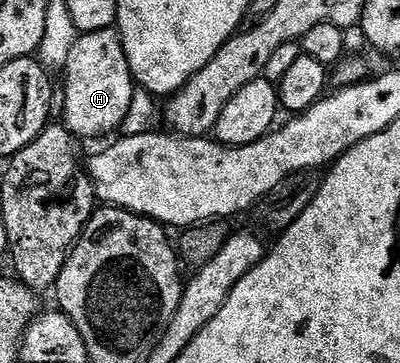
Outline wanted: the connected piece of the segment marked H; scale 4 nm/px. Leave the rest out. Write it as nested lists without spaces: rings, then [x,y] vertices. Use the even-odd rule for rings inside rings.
[[[116,28],[78,34],[70,54],[67,55],[63,76],[63,123],[74,136],[81,139],[99,137],[120,128],[131,107],[137,85],[127,62],[126,51],[123,50],[121,34]]]

